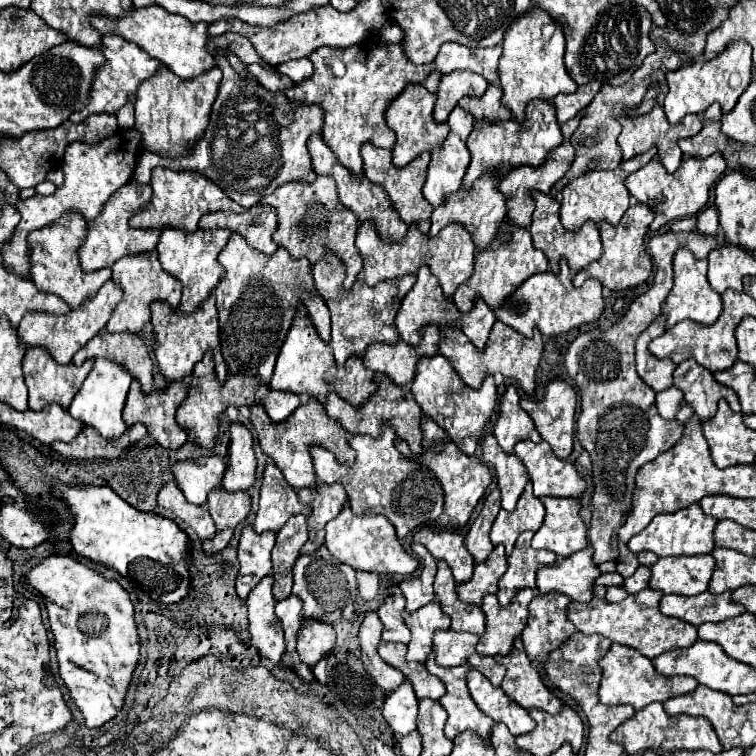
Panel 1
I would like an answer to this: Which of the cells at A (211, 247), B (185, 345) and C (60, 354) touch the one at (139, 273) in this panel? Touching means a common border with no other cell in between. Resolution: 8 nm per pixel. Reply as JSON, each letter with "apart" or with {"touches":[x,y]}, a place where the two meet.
{"A":{"touches":[171,276]},"B":{"touches":[161,302]},"C":{"touches":[117,303]}}

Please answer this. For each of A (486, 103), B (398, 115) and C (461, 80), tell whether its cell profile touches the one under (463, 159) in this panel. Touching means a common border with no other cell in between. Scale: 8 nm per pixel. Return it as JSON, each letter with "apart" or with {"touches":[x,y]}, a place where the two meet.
{"A":{"touches":[467,112]},"B":{"touches":[445,138]},"C":{"touches":[451,112]}}

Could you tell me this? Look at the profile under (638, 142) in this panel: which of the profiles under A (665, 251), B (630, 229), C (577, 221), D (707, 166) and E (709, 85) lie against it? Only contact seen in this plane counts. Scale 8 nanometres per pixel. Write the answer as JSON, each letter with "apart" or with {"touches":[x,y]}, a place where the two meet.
{"A":"apart","B":"apart","C":{"touches":[643,152]},"D":{"touches":[665,167]},"E":{"touches":[667,117]}}

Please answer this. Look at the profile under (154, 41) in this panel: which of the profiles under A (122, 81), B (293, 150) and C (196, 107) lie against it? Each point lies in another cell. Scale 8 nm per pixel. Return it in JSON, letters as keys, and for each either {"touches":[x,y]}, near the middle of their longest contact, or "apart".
{"A":{"touches":[137,46]},"B":{"touches":[232,67]},"C":{"touches":[184,78]}}

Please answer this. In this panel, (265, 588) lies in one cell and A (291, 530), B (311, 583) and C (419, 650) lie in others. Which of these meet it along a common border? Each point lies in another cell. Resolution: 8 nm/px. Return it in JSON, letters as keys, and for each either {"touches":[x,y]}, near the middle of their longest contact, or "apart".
{"A":{"touches":[272,588]},"B":"apart","C":"apart"}

